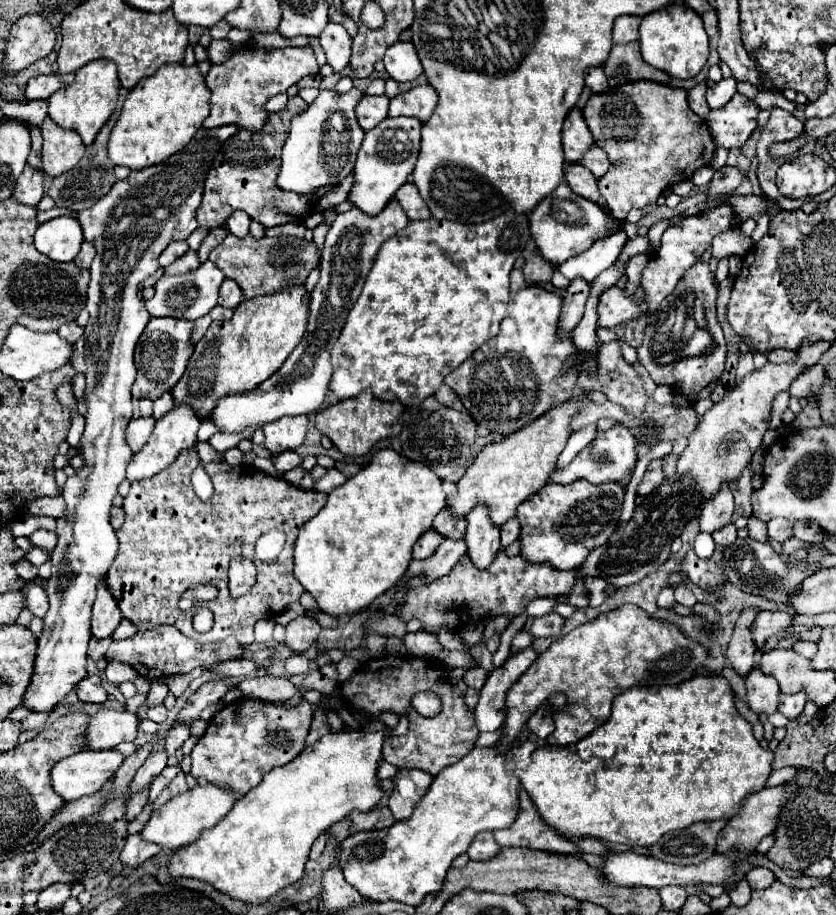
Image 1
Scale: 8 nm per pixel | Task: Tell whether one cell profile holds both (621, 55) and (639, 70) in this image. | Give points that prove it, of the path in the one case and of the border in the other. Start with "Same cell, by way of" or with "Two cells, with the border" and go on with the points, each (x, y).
Same cell, by way of (631, 61)

